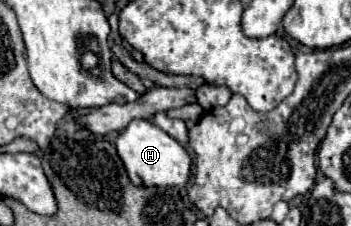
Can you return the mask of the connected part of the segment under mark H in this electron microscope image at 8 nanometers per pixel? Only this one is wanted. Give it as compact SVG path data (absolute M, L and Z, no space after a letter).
M132 120L116 138L116 150L126 166L128 178L136 186L184 186L188 182L192 160L186 148L150 120Z

